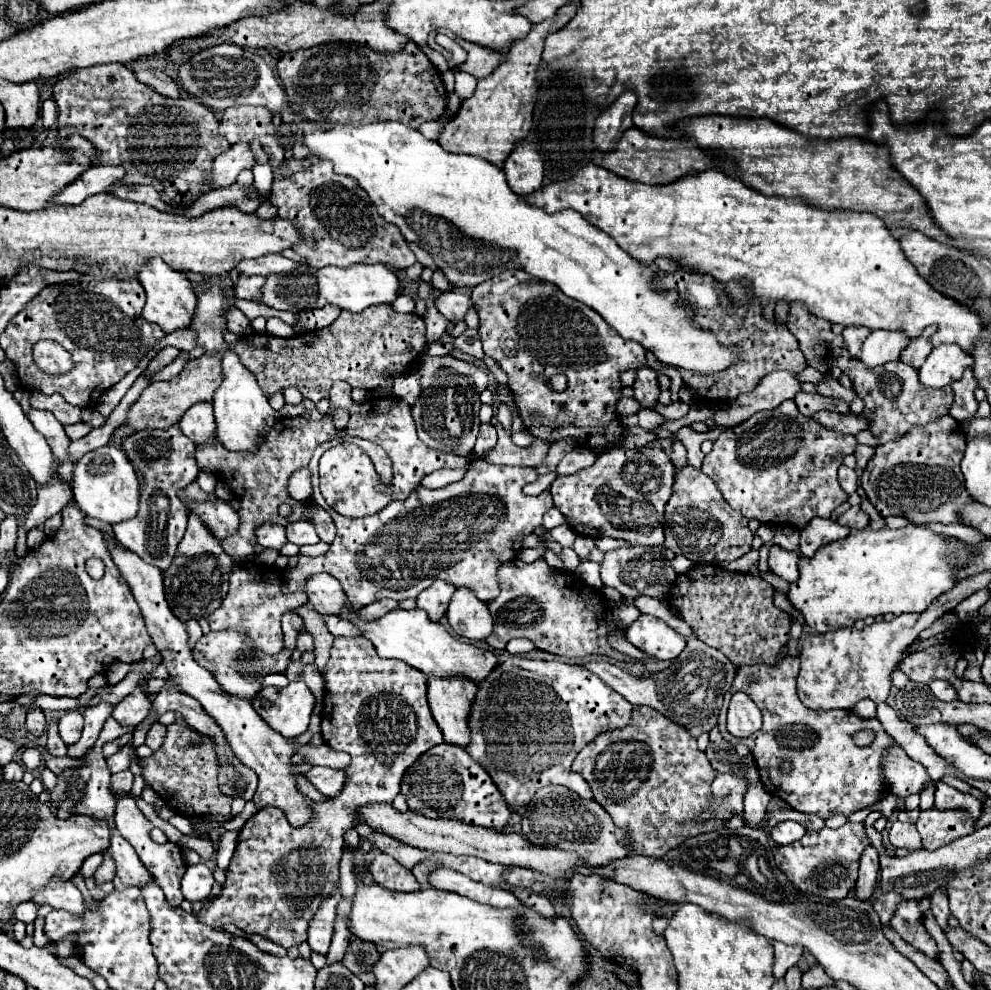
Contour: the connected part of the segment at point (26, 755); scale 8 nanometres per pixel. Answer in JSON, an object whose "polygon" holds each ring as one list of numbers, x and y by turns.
{"polygon":[[25,749,23,751,23,765,27,769,37,769,41,765,41,751,39,749]]}

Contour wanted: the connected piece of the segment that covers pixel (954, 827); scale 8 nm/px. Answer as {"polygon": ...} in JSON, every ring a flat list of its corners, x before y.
{"polygon":[[937,809,921,811,917,825,925,849,937,849,941,845,951,843,953,839,969,835,975,829,975,821,967,813]]}

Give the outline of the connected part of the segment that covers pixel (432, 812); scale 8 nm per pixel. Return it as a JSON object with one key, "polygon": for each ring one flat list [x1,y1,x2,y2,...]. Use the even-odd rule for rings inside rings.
{"polygon":[[453,743,435,745,413,763,401,779,401,795,407,799,409,811,431,819,453,819,467,825,503,829,511,815,485,769,469,759,465,749]]}

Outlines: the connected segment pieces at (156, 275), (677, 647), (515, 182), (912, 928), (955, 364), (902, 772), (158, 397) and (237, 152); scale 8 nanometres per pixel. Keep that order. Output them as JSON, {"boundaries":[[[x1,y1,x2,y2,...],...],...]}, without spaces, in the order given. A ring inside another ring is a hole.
{"boundaries":[[[149,259,139,271,139,281,147,293,147,303,143,307,145,321,157,323,165,333,189,327,197,305,197,295,183,271,171,269,163,259]],[[641,613,627,629,627,639,641,651,655,655,657,659,675,659,687,639,671,629,663,619]],[[519,143,503,165,509,187,517,195,533,193,541,187,543,181,543,159,533,149,531,143]],[[907,899,899,903,891,923,889,923,909,945,913,945,917,951,925,953,931,959,937,959,937,943,933,937,927,933,923,925,923,913,920,911,920,901]],[[941,345,935,347,925,363,919,367,919,379,925,387,941,389,961,379,963,371,973,367,973,357,957,345]],[[893,743,891,751,885,751,885,783,891,793,899,797,909,797,911,793,921,793,925,785,931,781,927,769,907,757,907,753]],[[203,355,199,359,187,361,187,365,183,367,183,371,169,379,169,381,151,381,141,397,129,407,127,411,127,425,135,431,141,429,169,429,171,425,175,425,181,415,197,401,211,401,213,399,213,391,219,387,221,383,221,359,213,357,213,355]],[[235,143,229,151,221,153,213,159,209,171,205,171,205,179,213,187,229,187,235,183,237,175,243,169,251,169,255,165,255,157,249,149,249,143]]]}

